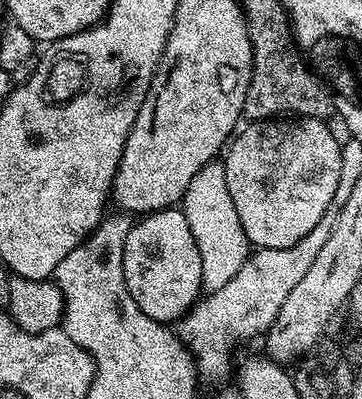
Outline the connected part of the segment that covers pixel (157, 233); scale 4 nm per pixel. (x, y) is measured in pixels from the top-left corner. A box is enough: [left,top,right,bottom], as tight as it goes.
[123,209,203,324]

